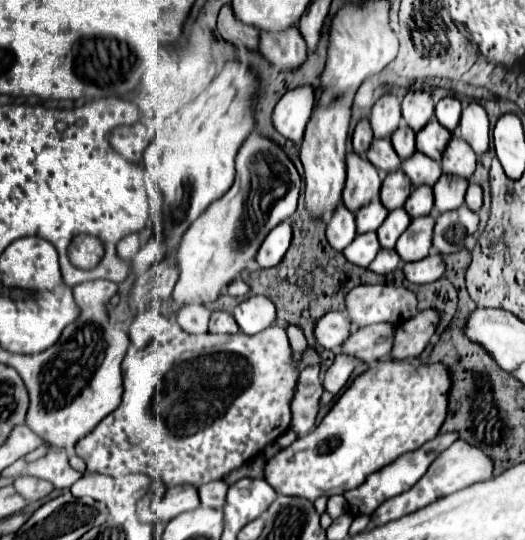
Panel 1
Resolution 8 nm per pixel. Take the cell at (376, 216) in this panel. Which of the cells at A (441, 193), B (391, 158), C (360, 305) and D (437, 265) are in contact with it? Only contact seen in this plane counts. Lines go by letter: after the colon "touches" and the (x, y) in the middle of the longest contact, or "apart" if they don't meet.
A: apart
B: apart
C: apart
D: apart

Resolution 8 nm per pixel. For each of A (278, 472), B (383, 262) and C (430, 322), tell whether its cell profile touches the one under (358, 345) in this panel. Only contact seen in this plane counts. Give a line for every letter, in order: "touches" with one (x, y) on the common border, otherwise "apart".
A: touches (379, 361)
B: apart
C: touches (392, 342)

